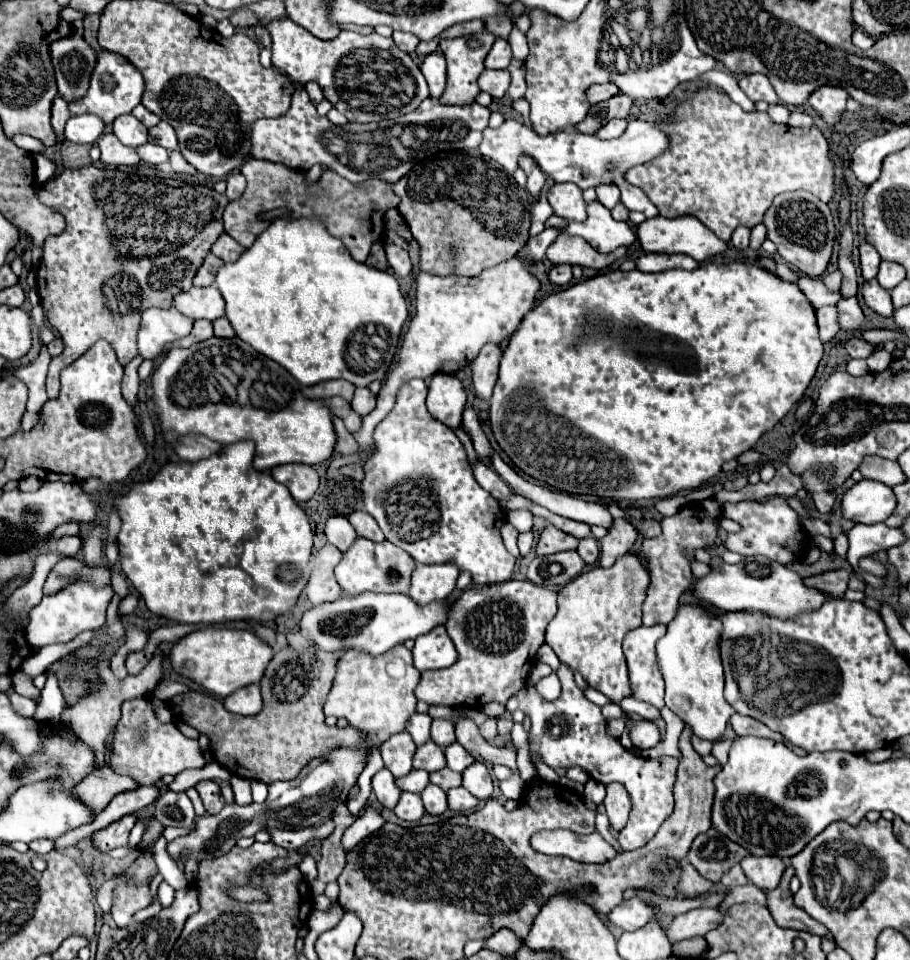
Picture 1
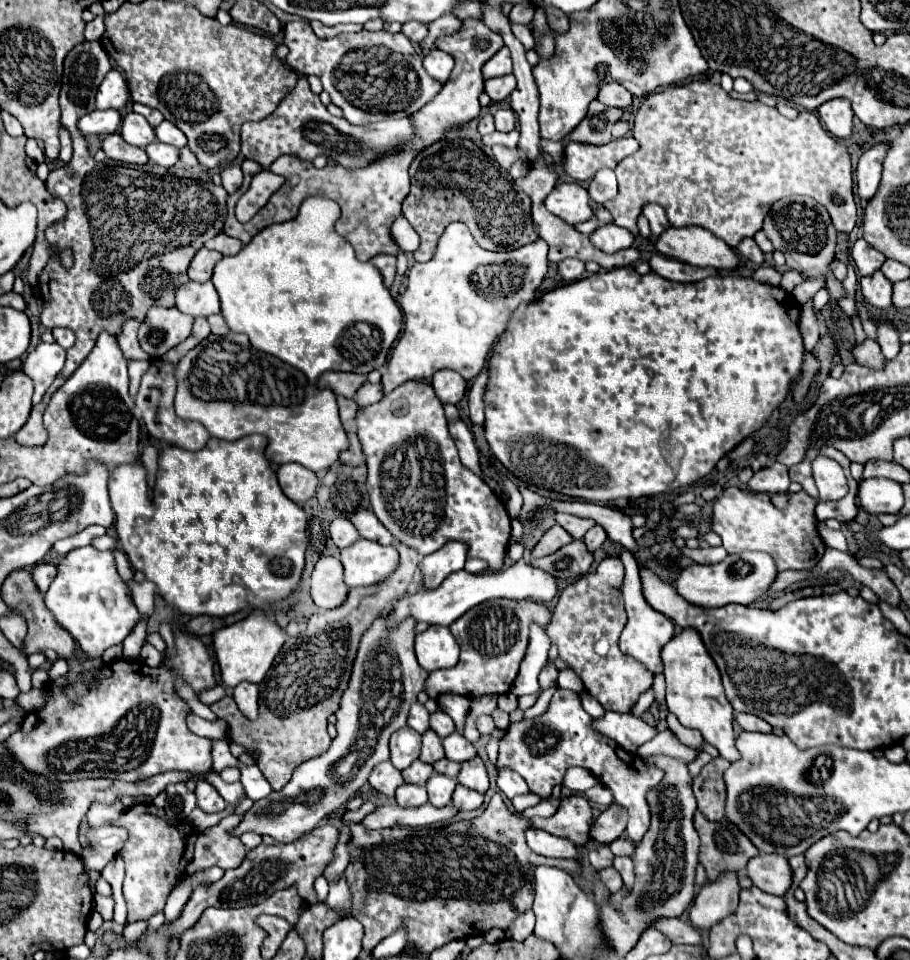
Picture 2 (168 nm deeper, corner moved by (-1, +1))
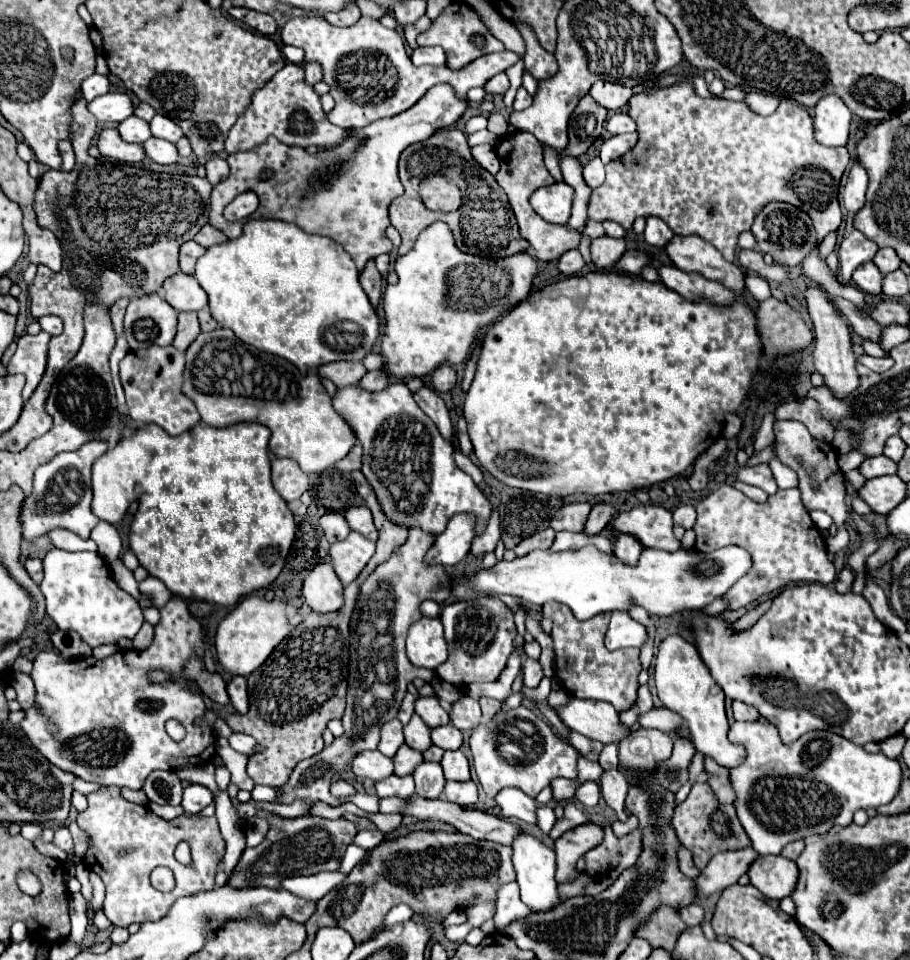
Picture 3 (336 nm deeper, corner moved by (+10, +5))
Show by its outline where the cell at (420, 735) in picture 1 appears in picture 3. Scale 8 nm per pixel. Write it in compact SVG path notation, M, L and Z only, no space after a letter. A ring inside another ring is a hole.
M407 693L405 699L403 699L403 703L401 703L399 715L397 715L397 719L399 719L403 725L405 725L405 723L409 721L409 717L413 715L413 703L415 703L415 697L413 697L411 693Z

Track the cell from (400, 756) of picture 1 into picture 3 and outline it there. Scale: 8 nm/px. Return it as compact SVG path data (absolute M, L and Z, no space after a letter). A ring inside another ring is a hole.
M397 719L387 721L385 725L381 725L381 741L379 741L379 751L383 755L393 757L397 753L397 749L403 745L403 725Z

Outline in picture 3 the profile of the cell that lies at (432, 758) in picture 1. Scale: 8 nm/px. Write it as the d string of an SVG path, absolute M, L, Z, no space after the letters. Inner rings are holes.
M413 713L411 721L403 727L405 733L405 743L417 751L425 751L431 745L431 735L429 735L429 727L423 723L423 719Z

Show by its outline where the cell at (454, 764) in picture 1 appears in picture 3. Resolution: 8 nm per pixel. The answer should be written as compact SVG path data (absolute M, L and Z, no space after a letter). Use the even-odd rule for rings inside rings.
M443 725L431 729L431 741L441 749L459 749L463 743L463 735L453 725Z

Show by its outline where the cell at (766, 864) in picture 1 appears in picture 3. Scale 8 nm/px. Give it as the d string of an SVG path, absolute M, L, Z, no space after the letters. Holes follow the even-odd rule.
M761 855L747 871L751 885L757 887L767 899L781 901L795 891L799 869L795 861L781 855Z

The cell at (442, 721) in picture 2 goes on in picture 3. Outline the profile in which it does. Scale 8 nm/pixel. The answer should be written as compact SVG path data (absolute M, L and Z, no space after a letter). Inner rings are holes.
M419 697L415 701L415 713L425 721L427 727L439 727L449 723L449 715L447 711L439 705L437 697Z

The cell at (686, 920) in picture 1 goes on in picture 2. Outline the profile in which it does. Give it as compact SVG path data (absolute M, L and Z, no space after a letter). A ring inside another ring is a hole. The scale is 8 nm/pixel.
M726 873L722 881L706 883L696 895L692 907L688 909L690 923L696 929L712 929L722 919L732 915L738 907L740 885L734 873Z

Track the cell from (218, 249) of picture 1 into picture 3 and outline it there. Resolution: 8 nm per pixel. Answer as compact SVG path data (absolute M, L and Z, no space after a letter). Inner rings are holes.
M203 225L201 231L195 235L195 241L197 241L199 245L203 245L203 247L213 247L213 245L225 243L227 237L225 237L219 229L215 229L215 227L211 227L211 225Z

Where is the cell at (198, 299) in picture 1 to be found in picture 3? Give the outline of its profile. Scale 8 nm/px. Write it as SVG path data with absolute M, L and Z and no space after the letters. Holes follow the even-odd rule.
M183 271L165 279L163 289L165 289L165 301L177 311L201 311L207 305L207 293L203 291L203 287L197 283L197 279L193 275L185 275Z

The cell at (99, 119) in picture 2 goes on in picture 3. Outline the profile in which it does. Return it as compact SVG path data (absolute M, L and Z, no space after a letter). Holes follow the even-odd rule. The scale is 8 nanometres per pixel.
M107 93L97 97L87 109L97 117L101 123L121 123L129 115L133 115L133 99L129 93Z

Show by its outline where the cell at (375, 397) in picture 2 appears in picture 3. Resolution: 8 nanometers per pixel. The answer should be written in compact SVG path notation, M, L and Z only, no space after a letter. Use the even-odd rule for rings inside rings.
M377 369L377 371L369 371L361 381L359 385L367 391L383 391L387 385L389 385L389 375L383 371L383 369Z

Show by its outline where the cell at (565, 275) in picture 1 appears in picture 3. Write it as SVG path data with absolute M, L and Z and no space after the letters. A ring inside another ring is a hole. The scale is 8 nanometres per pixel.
M571 249L565 255L561 255L561 259L559 259L559 271L565 275L575 275L583 267L585 267L585 261L583 261L579 249Z

